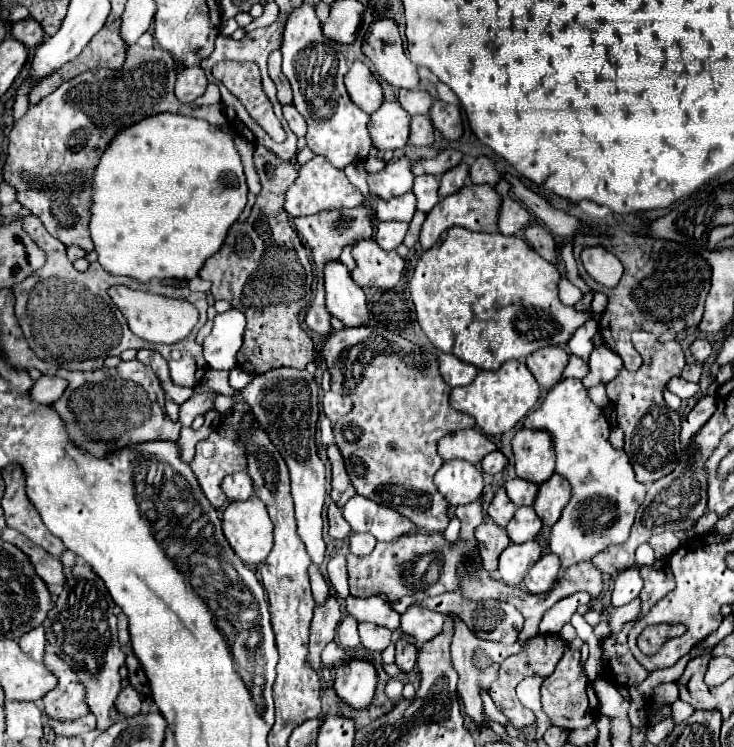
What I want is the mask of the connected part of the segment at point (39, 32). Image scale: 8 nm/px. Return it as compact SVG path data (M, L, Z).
M28 16L26 20L20 20L16 24L12 24L10 32L12 32L12 36L16 40L20 40L28 48L36 48L42 42L42 38L44 38L42 26L32 16Z

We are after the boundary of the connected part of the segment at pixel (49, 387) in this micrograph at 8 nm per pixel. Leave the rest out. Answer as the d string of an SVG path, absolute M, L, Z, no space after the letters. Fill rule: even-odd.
M40 376L34 386L30 388L30 398L38 404L52 404L54 400L58 400L62 396L62 392L66 390L68 382L64 378L56 378L56 376Z

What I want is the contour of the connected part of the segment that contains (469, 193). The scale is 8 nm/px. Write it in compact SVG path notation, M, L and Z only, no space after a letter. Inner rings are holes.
M468 184L460 188L458 192L446 196L442 202L438 202L432 212L428 214L422 232L420 232L420 244L424 250L432 248L432 244L440 238L440 234L450 226L462 226L476 232L498 232L498 216L500 216L502 196L496 192L496 186L490 184Z

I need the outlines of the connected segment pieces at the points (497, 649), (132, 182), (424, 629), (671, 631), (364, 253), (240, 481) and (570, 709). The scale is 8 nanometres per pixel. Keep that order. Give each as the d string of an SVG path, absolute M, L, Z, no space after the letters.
M456 620L454 622L454 636L452 636L452 644L450 644L450 650L452 650L452 664L454 664L454 670L458 672L460 680L458 680L458 694L464 702L464 712L466 716L476 724L476 726L482 726L484 724L484 708L482 708L482 690L488 690L492 680L498 678L498 670L500 670L500 664L502 660L506 660L508 656L512 654L518 654L522 652L522 648L526 648L526 644L530 644L534 636L530 636L528 640L516 640L514 644L498 644L494 640L480 640L478 636L474 636L470 632L470 628L462 622L462 620Z
M172 112L148 116L146 120L140 120L138 124L132 124L130 128L124 128L118 136L114 136L114 140L110 142L110 148L106 148L106 152L102 154L102 160L98 162L98 168L94 170L94 176L92 176L92 216L90 216L88 228L90 228L92 242L94 242L94 250L98 254L98 264L102 264L102 268L106 268L106 272L110 272L112 276L128 276L128 278L134 278L138 282L150 282L154 278L190 280L190 278L198 276L202 264L220 250L230 226L238 220L238 216L242 214L242 210L246 206L246 194L248 194L248 186L246 186L240 156L232 144L232 138L228 134L224 134L218 126L210 126L202 118L182 116L182 114L172 114Z
M410 606L404 614L402 614L402 624L398 630L392 632L392 638L398 640L402 634L412 636L418 644L438 636L438 632L442 632L442 624L444 624L446 616L420 608L420 606Z
M656 624L656 626L648 626L642 634L640 634L640 648L644 654L656 654L662 644L674 636L682 636L687 628L684 624Z
M360 240L358 244L354 244L352 256L356 260L352 278L362 288L376 286L382 290L390 290L402 278L404 260L394 250L382 250L374 240Z
M246 472L230 474L222 480L222 492L228 500L248 500L252 496L252 480Z
M566 650L556 664L554 674L544 679L541 686L542 710L548 714L550 722L564 730L588 728L598 720L598 698L592 690L592 684L580 672L580 652Z

